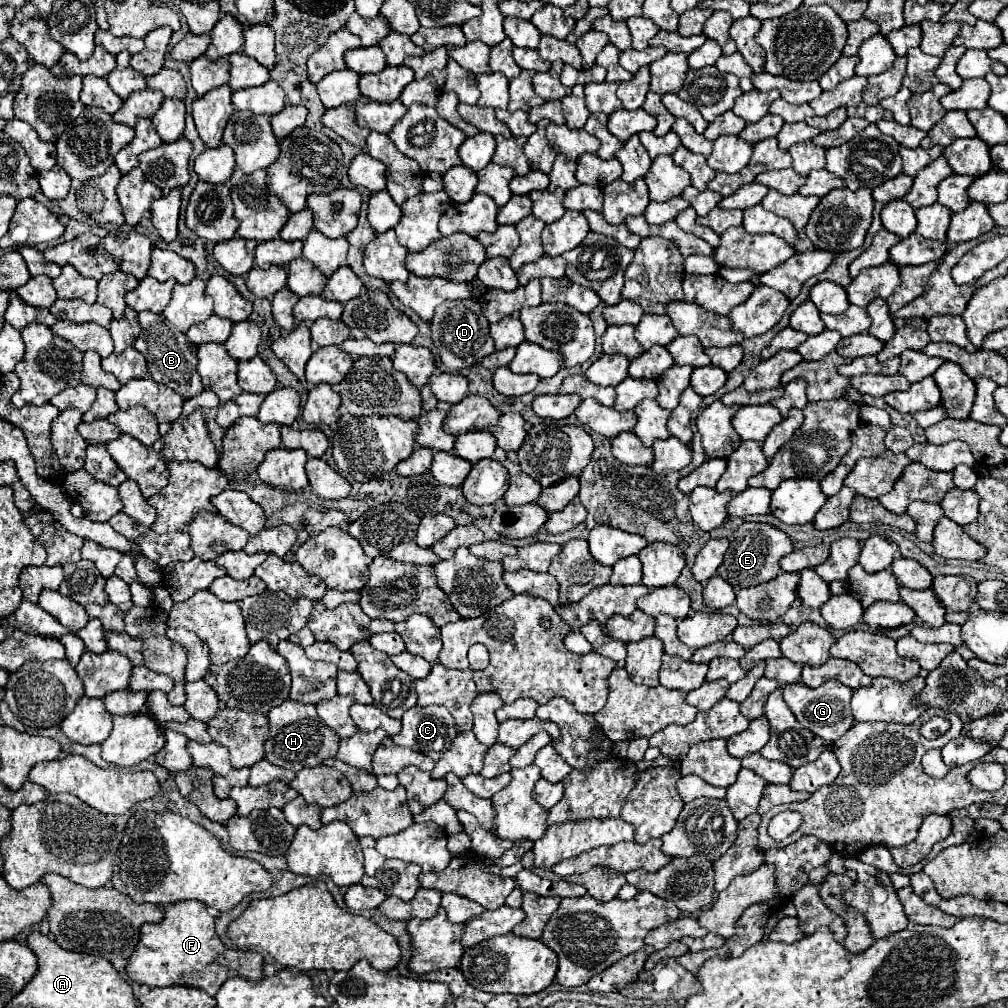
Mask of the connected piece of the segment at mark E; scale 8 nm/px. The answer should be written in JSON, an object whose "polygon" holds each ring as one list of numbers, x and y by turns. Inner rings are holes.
{"polygon":[[744,522,730,538,730,546,726,550,724,562,718,568,718,576,722,576,726,582,730,582,736,590,744,586,756,586,762,582,768,582,780,574,780,558,792,552,792,542,790,538,770,526,770,524,760,524,760,522]]}

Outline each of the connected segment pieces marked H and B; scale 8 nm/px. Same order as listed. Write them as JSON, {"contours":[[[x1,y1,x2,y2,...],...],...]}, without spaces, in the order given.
{"contours":[[[286,700,282,706,276,706,272,712,268,712,268,720,270,736,266,740,266,760,280,768,298,772,302,768,320,766,326,758,334,758,338,752,340,736,322,722,322,718,316,714,316,706,312,704]],[[140,312,140,314,138,314,138,322,140,322,142,332,140,332,140,336,136,338,136,342,134,342,134,348,144,354,146,362,148,362,148,374,150,374,156,382,172,388,176,394,180,394,180,396,186,398,186,400,198,396,200,390,204,390,204,388,202,388,202,382,200,382,200,376,198,376,198,372,196,372,196,352,198,352,198,348,196,348,192,342,188,342,186,334,178,332,178,330,176,330,166,318,162,318,160,314]]]}

